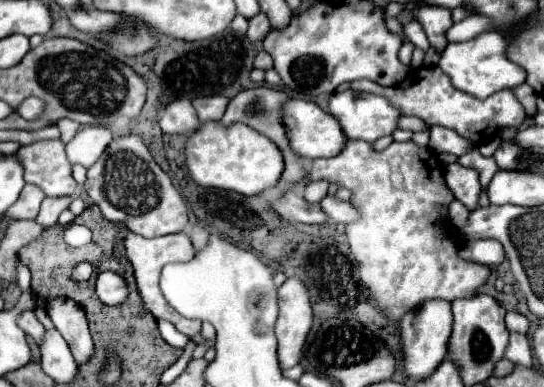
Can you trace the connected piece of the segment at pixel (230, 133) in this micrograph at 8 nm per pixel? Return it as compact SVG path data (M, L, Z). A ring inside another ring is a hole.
M219 122L201 124L201 128L187 138L185 156L189 174L197 184L231 190L243 196L255 196L263 190L275 188L285 168L283 152L263 134L245 124L233 124L229 128L223 128Z

